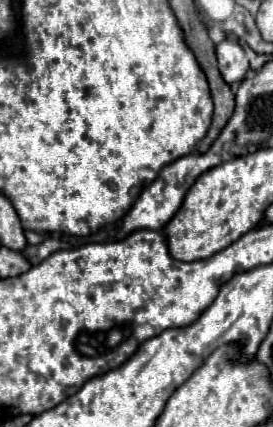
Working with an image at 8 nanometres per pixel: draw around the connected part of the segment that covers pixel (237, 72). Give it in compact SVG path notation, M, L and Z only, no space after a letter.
M225 39L217 47L217 61L219 61L221 75L229 85L243 81L249 71L249 61L245 57L243 47L239 43L231 43L229 39Z

